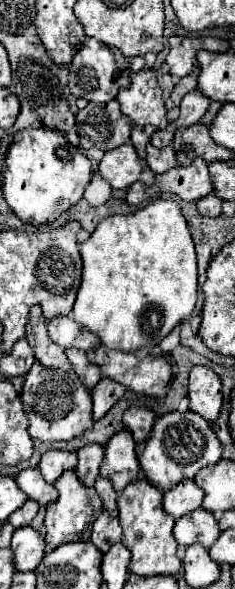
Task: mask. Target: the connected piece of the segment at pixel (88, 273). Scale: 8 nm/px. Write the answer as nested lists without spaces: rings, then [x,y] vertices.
[[[157,199],[133,215],[103,219],[91,237],[79,245],[83,257],[83,279],[73,307],[73,319],[95,333],[101,345],[115,351],[137,351],[145,345],[159,345],[179,323],[191,317],[197,303],[197,261],[195,245],[177,201]]]

